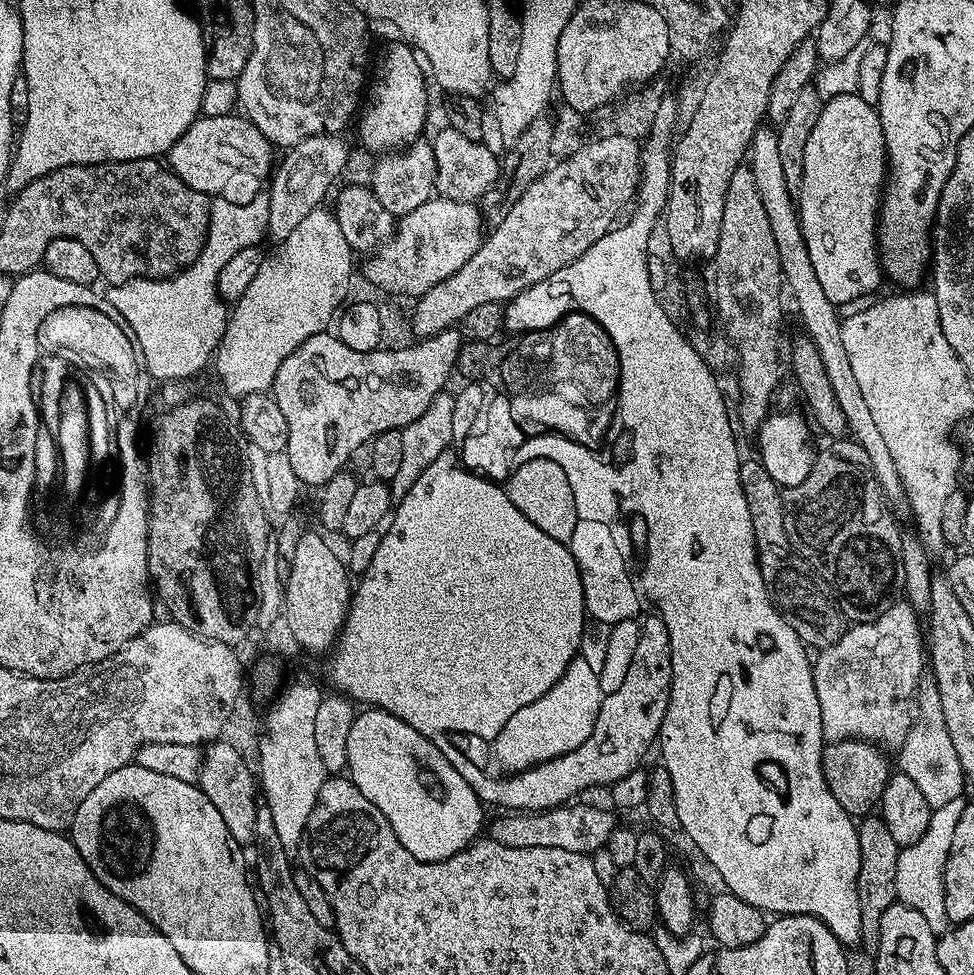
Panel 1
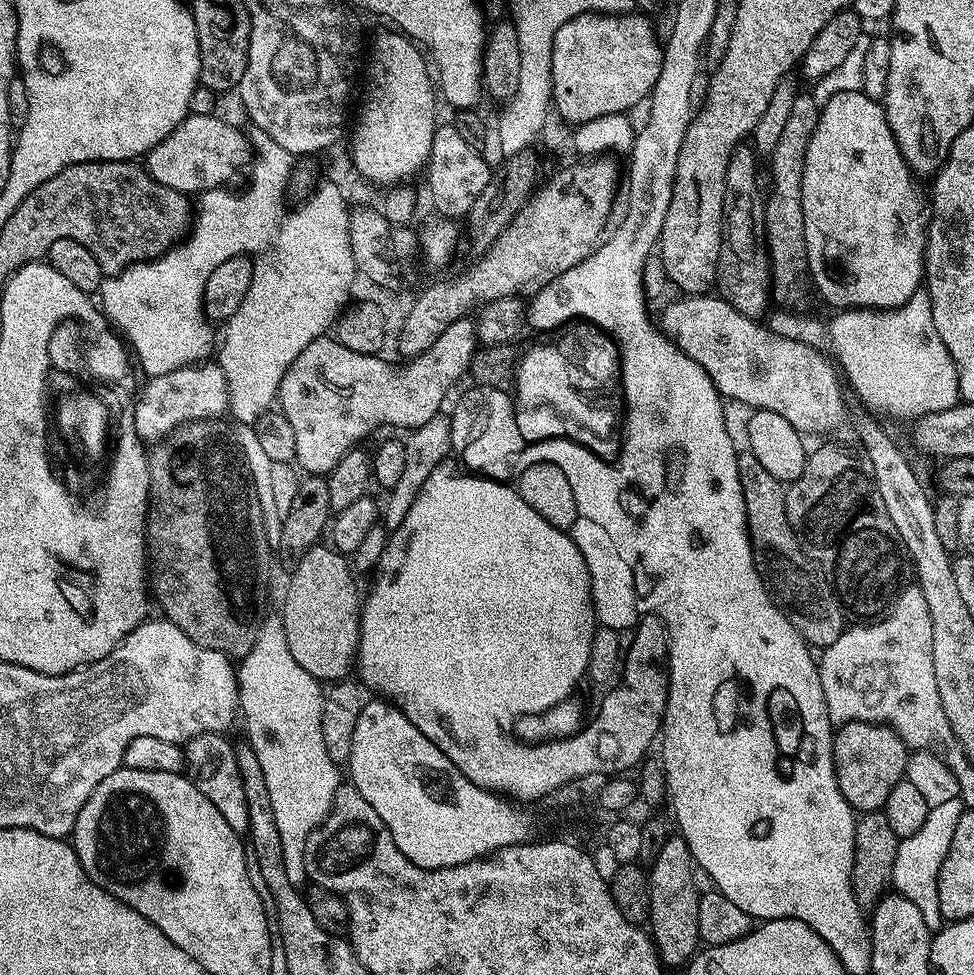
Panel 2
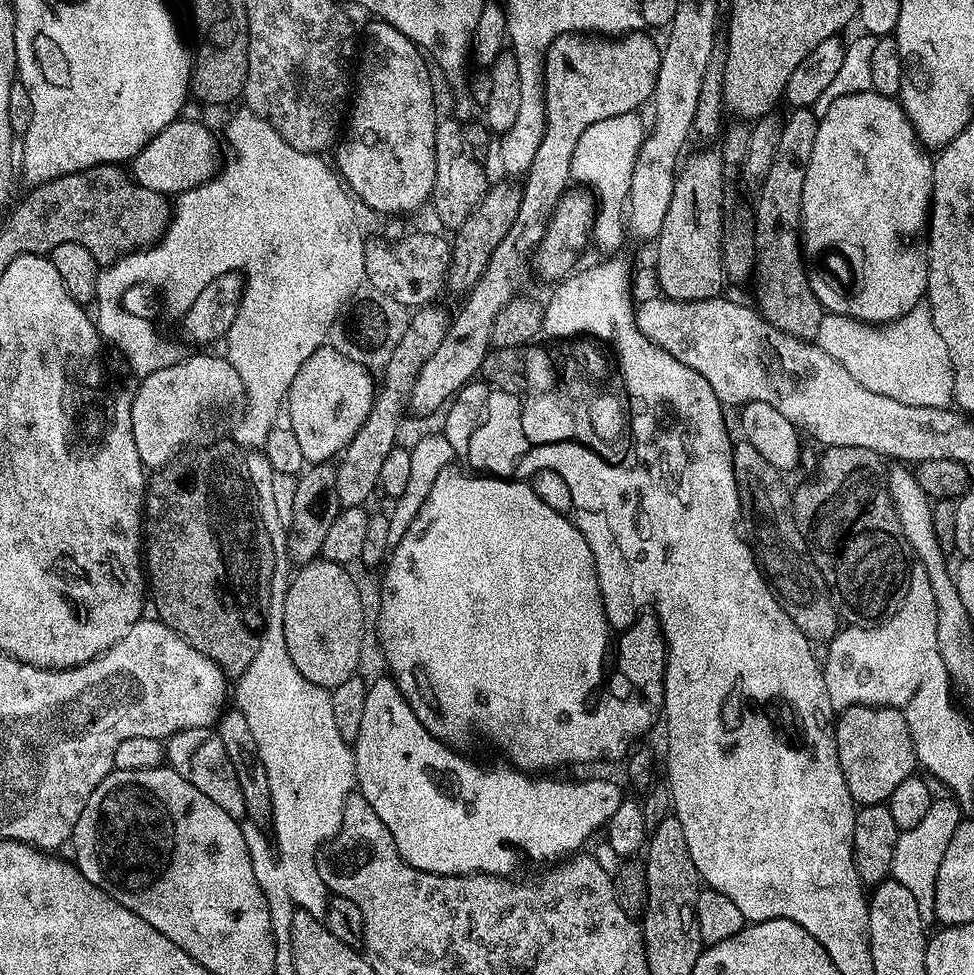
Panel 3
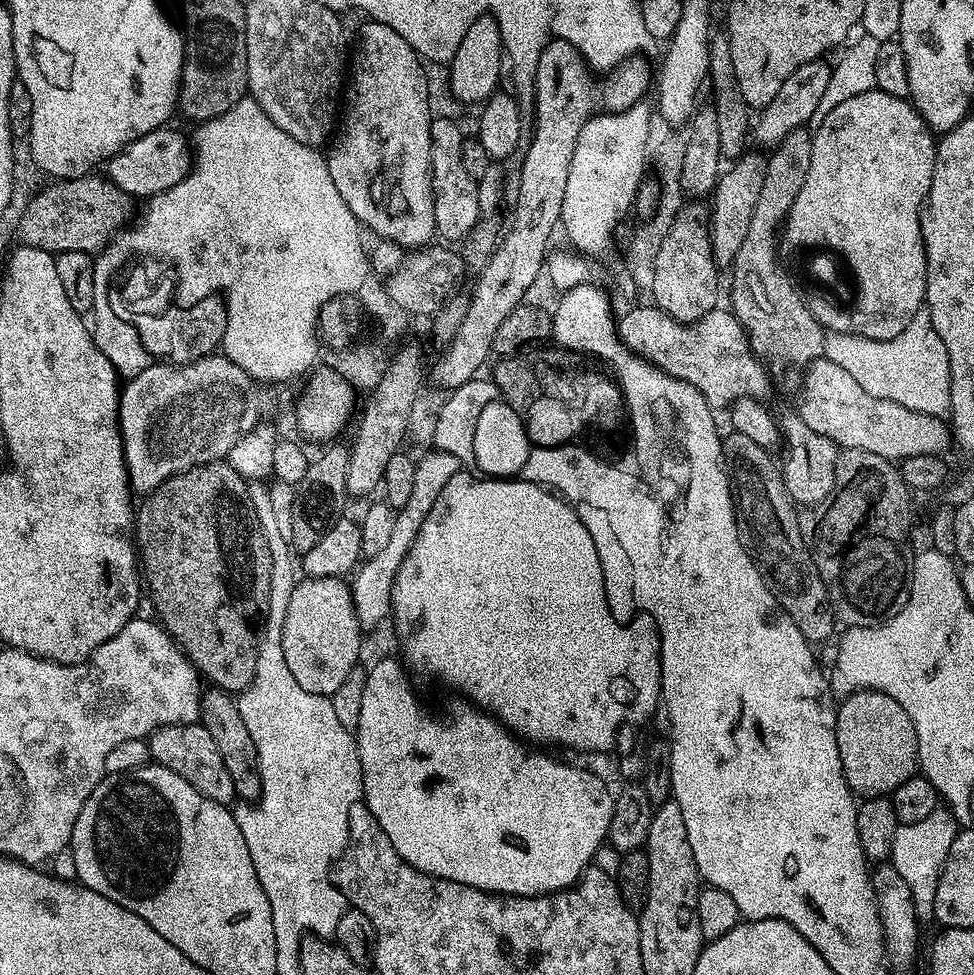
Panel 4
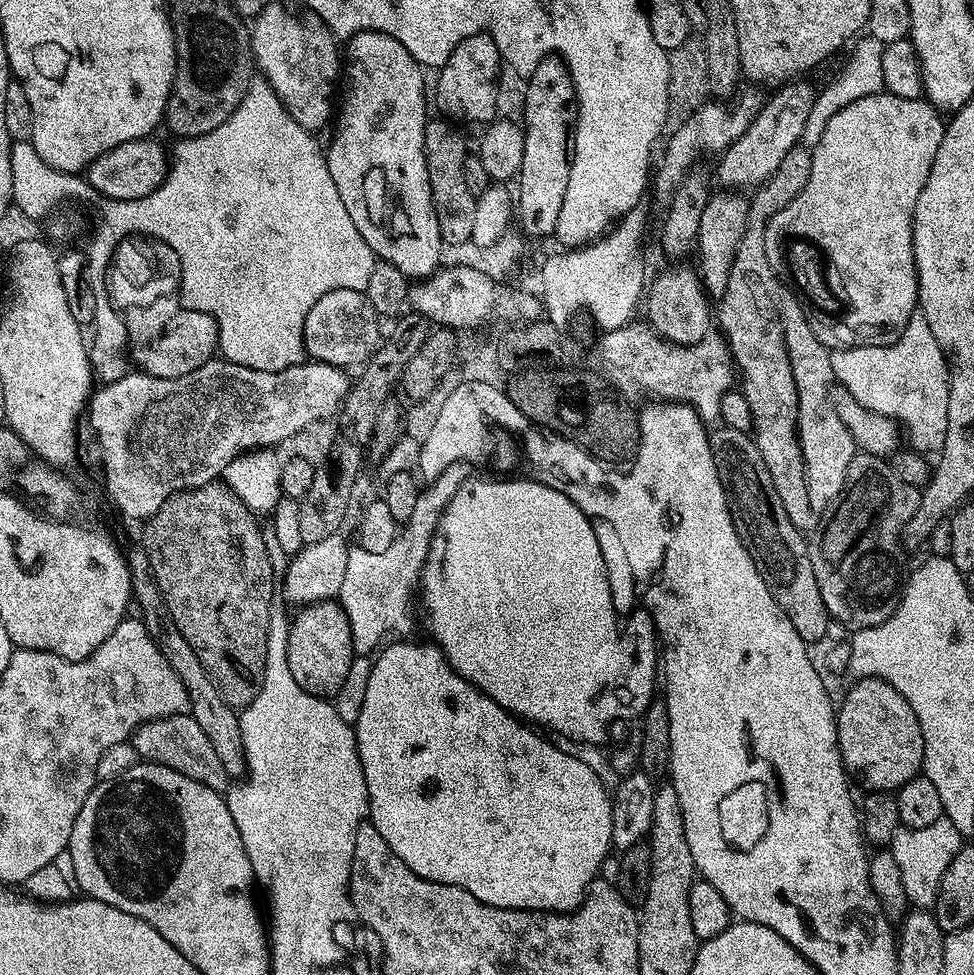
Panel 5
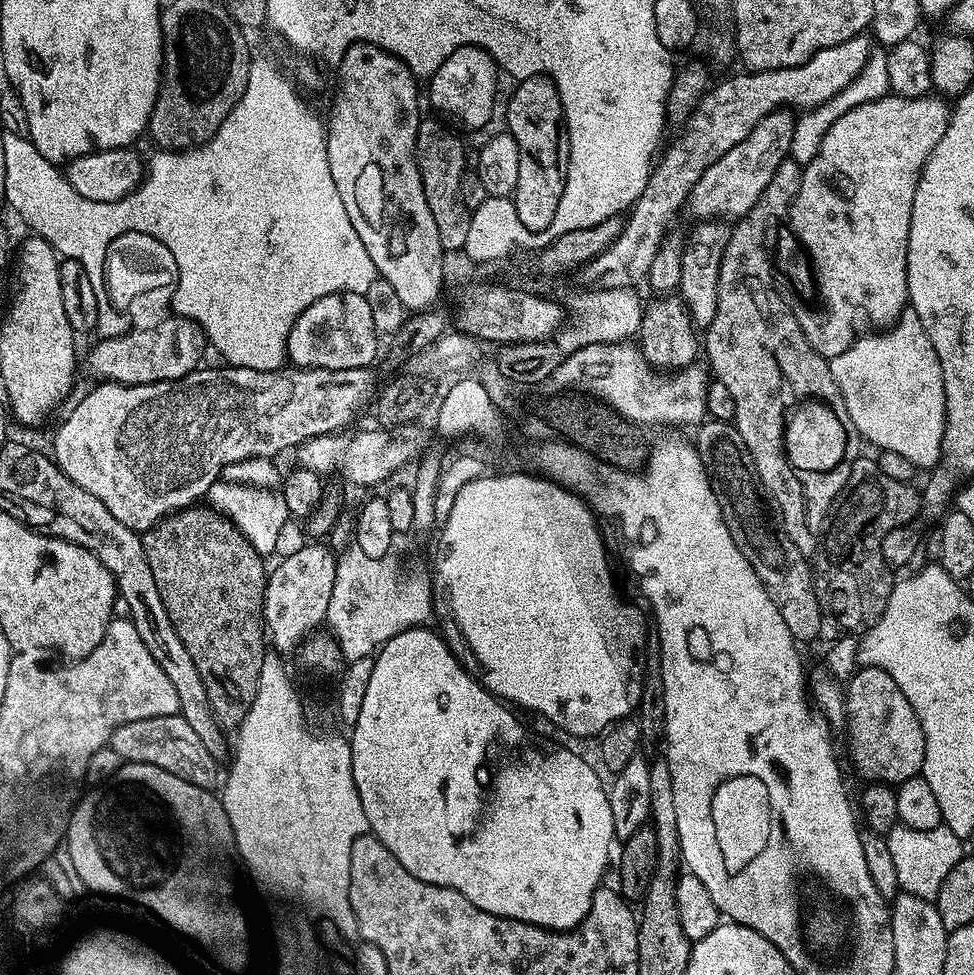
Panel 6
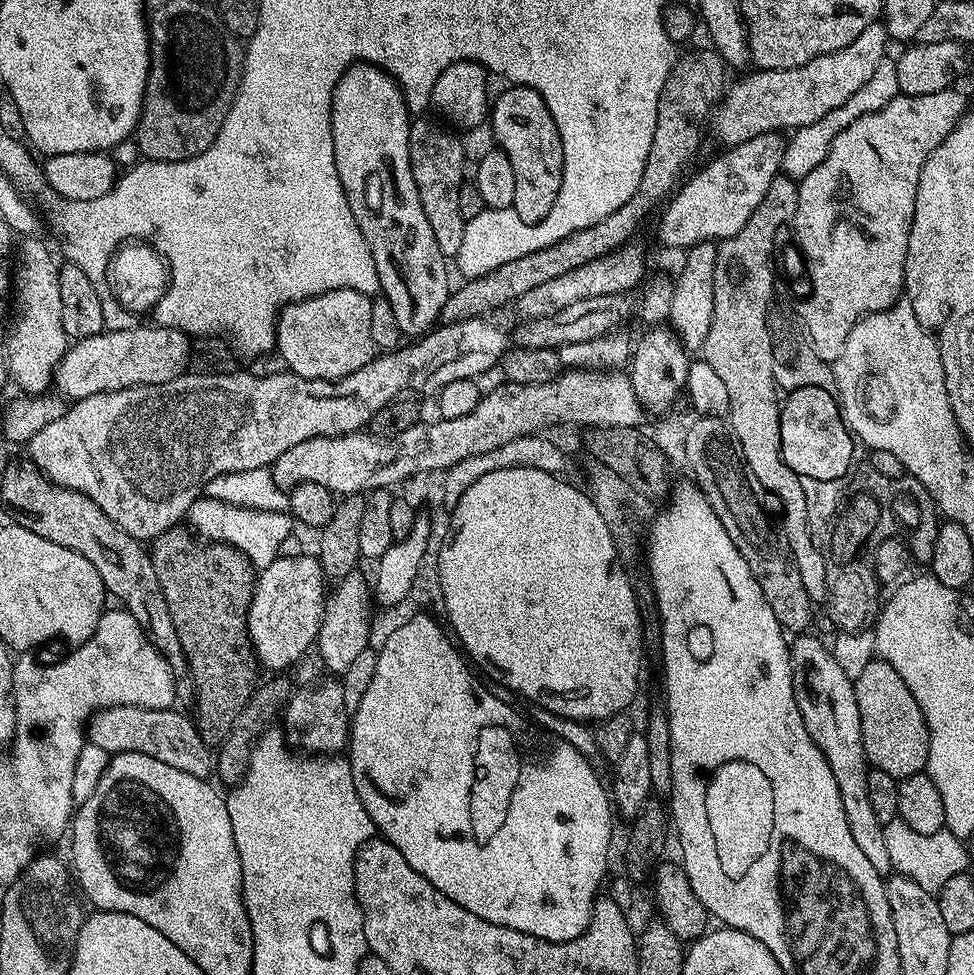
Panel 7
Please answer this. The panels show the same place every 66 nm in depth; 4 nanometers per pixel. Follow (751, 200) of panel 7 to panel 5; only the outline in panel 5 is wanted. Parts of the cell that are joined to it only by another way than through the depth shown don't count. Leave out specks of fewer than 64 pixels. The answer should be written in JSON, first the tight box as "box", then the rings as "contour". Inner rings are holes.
{"box":[716,82,817,190],"contour":[[[788,82],[779,87],[772,97],[765,99],[760,106],[760,113],[750,122],[746,134],[738,138],[719,157],[720,165],[716,168],[716,180],[724,190],[755,190],[767,182],[782,166],[782,158],[790,154],[792,148],[803,141],[806,130],[806,118],[816,101],[817,89],[804,82]]]}

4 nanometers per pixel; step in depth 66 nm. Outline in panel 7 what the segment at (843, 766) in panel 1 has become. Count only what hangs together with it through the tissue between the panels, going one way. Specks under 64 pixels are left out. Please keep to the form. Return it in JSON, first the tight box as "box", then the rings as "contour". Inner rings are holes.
{"box":[854,658,930,781],"contour":[[[874,658],[868,663],[866,670],[862,670],[862,674],[858,674],[854,683],[858,698],[858,714],[862,722],[864,753],[869,765],[896,777],[897,781],[924,772],[927,766],[927,755],[930,754],[930,734],[927,730],[926,718],[922,714],[918,702],[914,702],[914,694],[910,694],[910,686],[906,686],[906,682],[902,682],[898,670],[894,670],[894,666],[890,666],[885,660]]]}

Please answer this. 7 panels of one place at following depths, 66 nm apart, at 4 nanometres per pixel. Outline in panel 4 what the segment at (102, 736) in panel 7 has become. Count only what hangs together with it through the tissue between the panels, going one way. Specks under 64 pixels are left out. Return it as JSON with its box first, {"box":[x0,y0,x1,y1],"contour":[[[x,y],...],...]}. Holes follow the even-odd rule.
{"box":[146,724,237,806],"contour":[[[175,724],[165,728],[157,728],[146,740],[151,759],[161,764],[166,770],[174,770],[178,778],[186,778],[194,790],[198,790],[206,798],[228,806],[237,799],[234,782],[230,782],[230,773],[222,762],[222,754],[218,754],[218,746],[214,746],[214,738],[204,729],[203,724]]]}

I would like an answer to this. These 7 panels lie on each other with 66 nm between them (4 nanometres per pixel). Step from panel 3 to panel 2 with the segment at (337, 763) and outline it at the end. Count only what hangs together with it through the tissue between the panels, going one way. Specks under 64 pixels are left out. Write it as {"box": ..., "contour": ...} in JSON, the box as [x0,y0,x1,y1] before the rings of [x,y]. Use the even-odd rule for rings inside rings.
{"box":[236,649,342,886],"contour":[[[250,649],[242,658],[242,666],[236,668],[236,684],[240,688],[239,715],[244,716],[244,728],[248,731],[246,743],[258,754],[258,763],[266,777],[266,786],[270,790],[270,806],[274,822],[278,826],[278,835],[282,838],[282,862],[290,882],[297,886],[306,880],[304,870],[304,851],[310,834],[328,816],[332,808],[334,794],[342,783],[341,765],[330,758],[326,750],[326,738],[322,738],[322,702],[325,689],[321,681],[302,666],[296,664],[291,652],[254,652]]]}

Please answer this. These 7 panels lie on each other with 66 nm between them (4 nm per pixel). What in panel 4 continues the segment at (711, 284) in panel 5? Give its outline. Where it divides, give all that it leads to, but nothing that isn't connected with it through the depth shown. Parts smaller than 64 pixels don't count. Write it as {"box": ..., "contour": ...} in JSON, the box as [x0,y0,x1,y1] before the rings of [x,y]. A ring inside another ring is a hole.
{"box":[710,152,768,265],"contour":[[[754,152],[747,153],[731,165],[729,170],[721,171],[714,191],[710,196],[710,231],[712,234],[712,253],[717,265],[731,265],[738,254],[746,234],[750,230],[750,218],[754,218],[754,206],[758,206],[758,194],[762,194],[762,182],[768,169],[767,159]]]}

